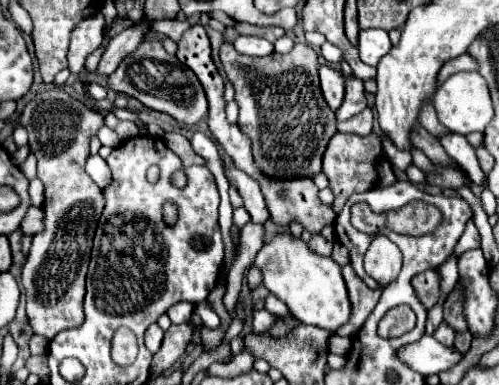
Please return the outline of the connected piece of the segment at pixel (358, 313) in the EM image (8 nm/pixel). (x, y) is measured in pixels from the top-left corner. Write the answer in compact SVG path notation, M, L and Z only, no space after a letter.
M350 264L342 268L342 276L348 276L348 294L350 294L352 314L350 314L350 322L346 322L346 326L338 330L338 336L352 336L352 334L358 334L360 326L366 322L368 314L378 304L380 290L370 290Z

